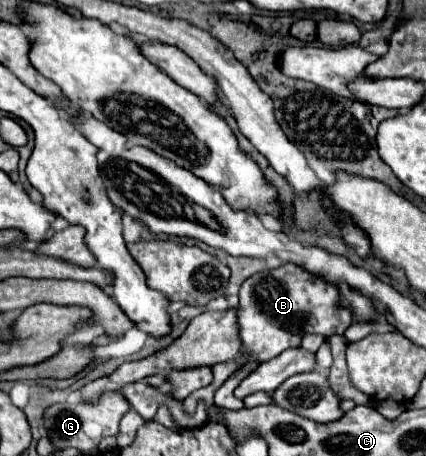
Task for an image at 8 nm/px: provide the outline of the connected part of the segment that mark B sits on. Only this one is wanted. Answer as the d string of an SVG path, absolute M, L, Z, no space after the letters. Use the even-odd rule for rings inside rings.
M287 263L277 269L259 271L243 281L239 291L239 323L243 347L251 351L251 359L263 363L289 347L299 347L303 333L319 333L323 337L343 333L353 323L353 311L341 307L335 285Z

